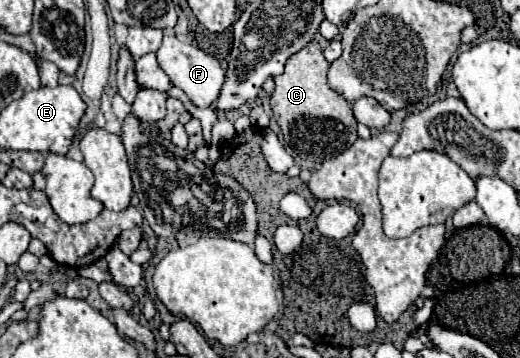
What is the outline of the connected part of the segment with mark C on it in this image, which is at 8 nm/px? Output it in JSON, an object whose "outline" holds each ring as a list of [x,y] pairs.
{"outline":[[[312,40],[288,58],[284,74],[274,78],[274,92],[270,96],[274,120],[278,122],[286,144],[296,150],[300,158],[312,164],[322,164],[326,158],[338,156],[358,138],[352,104],[326,84],[328,66],[330,64],[324,60],[320,44]]]}

